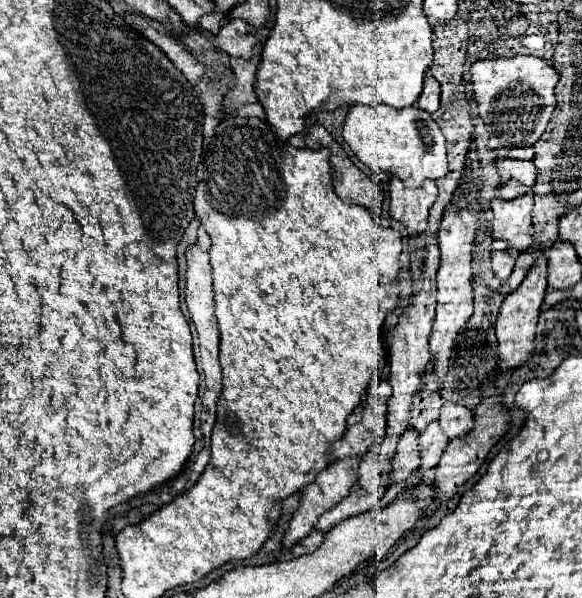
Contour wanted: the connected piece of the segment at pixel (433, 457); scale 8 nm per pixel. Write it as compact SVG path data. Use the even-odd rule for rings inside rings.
M434 420L428 424L428 428L424 432L420 432L420 444L422 444L422 466L416 470L420 482L428 480L428 474L432 468L436 468L436 464L440 462L440 456L444 452L444 448L448 446L450 438L444 436L440 422Z

